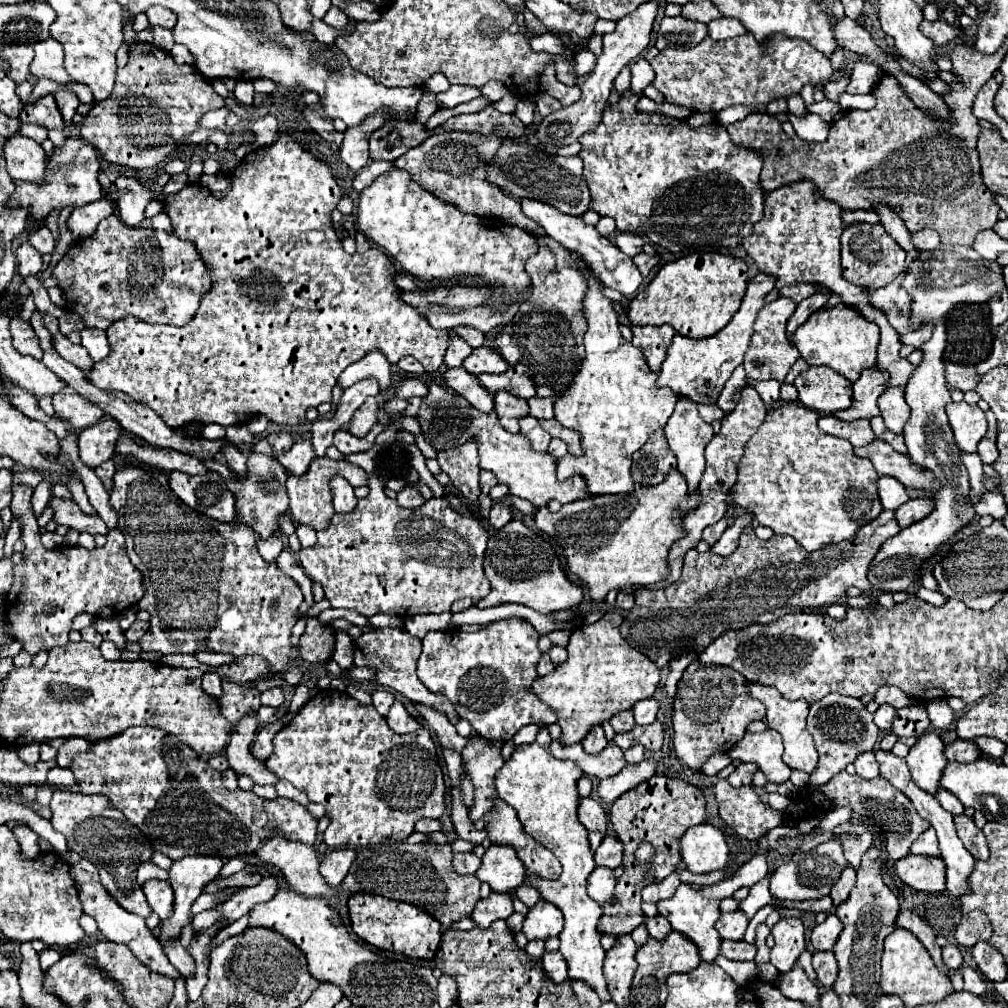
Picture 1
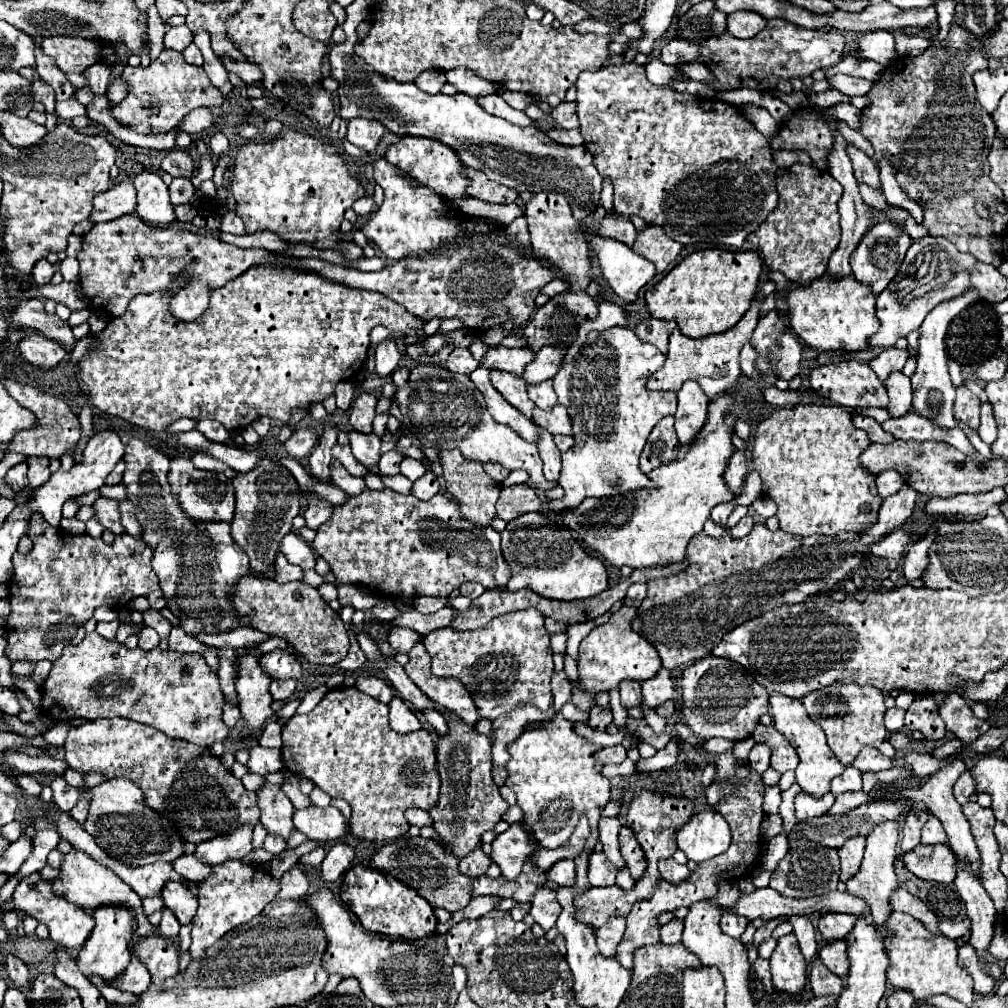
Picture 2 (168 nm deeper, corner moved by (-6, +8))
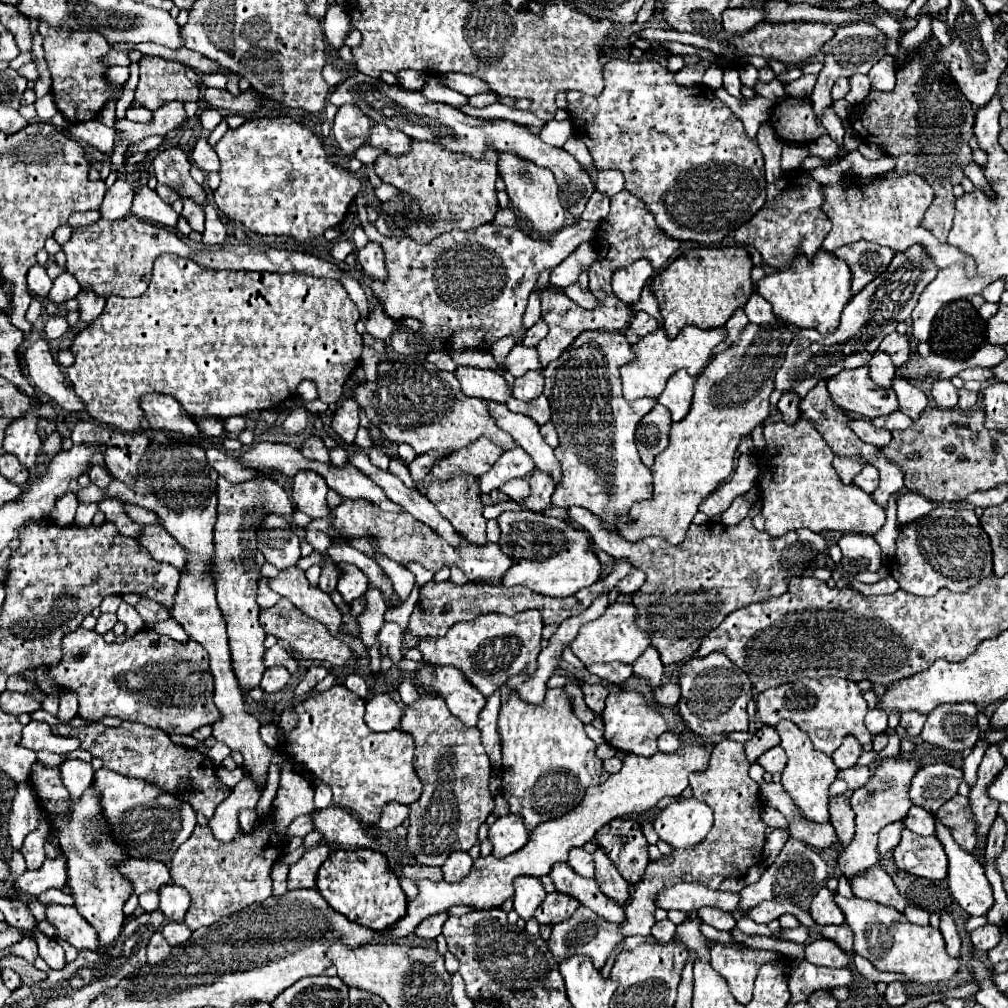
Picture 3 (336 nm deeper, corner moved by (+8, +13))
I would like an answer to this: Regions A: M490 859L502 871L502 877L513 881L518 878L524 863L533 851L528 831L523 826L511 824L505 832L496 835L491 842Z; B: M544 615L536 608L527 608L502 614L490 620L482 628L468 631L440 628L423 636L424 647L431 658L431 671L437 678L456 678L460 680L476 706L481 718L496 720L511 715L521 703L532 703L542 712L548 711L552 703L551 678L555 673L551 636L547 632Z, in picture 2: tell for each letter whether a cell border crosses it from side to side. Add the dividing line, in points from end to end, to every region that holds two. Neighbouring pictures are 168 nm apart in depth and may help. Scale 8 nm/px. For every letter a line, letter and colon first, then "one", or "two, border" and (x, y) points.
A: one
B: one

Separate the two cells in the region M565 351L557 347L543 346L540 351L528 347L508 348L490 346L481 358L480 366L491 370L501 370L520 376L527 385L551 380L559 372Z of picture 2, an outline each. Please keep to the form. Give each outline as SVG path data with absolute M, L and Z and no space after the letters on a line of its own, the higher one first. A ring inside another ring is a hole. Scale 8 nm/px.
M490 346L481 358L480 366L491 370L501 370L520 376L524 367L534 360L535 351L528 347L508 348L506 346Z
M543 346L540 351L535 351L534 360L524 367L520 378L527 385L551 380L559 372L559 366L564 356L565 351L561 351L557 347Z

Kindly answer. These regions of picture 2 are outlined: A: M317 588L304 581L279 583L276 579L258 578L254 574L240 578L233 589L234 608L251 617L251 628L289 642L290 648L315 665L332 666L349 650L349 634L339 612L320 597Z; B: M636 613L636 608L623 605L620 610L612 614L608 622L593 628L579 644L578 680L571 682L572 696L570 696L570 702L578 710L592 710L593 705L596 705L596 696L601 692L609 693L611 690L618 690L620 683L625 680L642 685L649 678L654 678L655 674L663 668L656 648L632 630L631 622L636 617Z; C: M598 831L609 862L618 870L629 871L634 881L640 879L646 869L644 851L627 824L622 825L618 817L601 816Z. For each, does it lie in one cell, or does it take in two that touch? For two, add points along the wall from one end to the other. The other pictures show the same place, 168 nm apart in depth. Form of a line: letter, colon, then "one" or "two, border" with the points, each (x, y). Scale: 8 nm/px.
A: one
B: one
C: two, border (622, 825), (618, 832), (618, 848), (625, 867)

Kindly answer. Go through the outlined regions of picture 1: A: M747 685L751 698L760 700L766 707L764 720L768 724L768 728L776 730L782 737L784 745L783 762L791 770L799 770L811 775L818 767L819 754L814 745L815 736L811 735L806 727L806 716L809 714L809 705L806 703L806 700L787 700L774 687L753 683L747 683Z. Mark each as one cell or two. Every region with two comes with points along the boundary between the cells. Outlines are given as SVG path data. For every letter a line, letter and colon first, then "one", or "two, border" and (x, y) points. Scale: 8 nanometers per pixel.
A: one

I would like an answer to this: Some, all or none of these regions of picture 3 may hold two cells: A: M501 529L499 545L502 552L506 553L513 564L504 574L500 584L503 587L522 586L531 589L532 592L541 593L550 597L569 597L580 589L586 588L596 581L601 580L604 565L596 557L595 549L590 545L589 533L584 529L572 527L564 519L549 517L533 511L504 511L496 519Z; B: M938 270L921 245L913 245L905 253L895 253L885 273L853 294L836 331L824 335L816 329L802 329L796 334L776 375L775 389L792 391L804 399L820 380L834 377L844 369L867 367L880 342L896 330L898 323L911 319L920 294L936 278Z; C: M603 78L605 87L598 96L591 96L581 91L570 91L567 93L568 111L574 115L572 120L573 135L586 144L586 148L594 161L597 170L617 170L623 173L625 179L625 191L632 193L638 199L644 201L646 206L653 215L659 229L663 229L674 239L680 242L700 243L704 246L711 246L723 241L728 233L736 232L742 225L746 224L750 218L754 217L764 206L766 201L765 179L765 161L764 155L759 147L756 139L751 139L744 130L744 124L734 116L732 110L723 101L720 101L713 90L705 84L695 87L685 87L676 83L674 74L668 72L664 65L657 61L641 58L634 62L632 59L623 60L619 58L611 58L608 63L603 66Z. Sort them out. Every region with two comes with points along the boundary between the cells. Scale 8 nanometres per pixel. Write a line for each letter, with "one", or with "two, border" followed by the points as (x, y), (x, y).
A: one
B: one
C: one

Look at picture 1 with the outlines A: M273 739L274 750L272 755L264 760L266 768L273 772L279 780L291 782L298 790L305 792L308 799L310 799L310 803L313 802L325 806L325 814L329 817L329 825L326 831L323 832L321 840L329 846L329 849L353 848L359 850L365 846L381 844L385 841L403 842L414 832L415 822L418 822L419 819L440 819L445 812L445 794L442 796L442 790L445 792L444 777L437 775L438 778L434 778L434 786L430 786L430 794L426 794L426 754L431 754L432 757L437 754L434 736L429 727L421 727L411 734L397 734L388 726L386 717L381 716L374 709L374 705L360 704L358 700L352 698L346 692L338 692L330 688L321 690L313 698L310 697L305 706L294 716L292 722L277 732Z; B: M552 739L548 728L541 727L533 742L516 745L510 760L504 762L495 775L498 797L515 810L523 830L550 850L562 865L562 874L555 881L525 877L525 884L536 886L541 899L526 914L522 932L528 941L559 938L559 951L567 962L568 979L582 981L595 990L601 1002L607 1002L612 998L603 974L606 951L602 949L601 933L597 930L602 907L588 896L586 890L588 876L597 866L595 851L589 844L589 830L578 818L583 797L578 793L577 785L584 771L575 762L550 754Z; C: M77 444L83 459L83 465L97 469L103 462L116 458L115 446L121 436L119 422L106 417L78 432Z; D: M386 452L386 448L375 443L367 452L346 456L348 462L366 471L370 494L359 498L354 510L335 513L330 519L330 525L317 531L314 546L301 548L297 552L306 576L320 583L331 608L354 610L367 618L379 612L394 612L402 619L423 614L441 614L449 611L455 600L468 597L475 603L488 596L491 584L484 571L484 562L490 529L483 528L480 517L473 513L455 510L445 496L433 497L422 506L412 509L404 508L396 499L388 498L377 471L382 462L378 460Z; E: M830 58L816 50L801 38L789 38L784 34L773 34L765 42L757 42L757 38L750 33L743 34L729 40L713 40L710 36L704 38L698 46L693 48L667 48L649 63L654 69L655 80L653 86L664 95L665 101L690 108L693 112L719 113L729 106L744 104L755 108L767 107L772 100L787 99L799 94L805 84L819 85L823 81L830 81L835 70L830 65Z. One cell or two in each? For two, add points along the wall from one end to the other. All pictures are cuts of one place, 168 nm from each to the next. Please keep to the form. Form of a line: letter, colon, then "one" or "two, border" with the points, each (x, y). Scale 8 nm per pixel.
A: one
B: two, border (541, 899), (545, 898), (550, 901), (562, 914), (562, 926), (557, 937)
C: one
D: one
E: one

